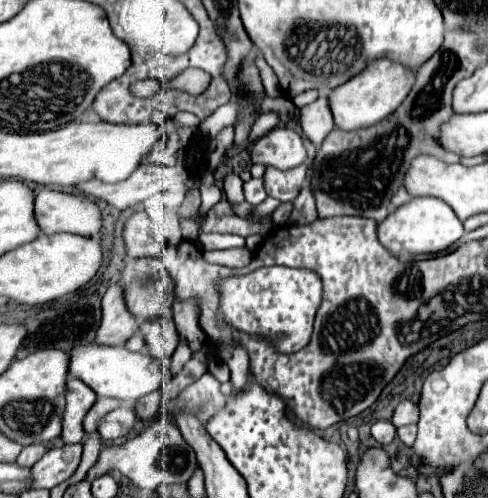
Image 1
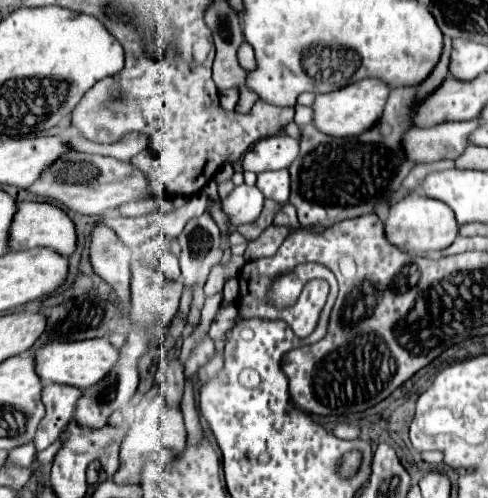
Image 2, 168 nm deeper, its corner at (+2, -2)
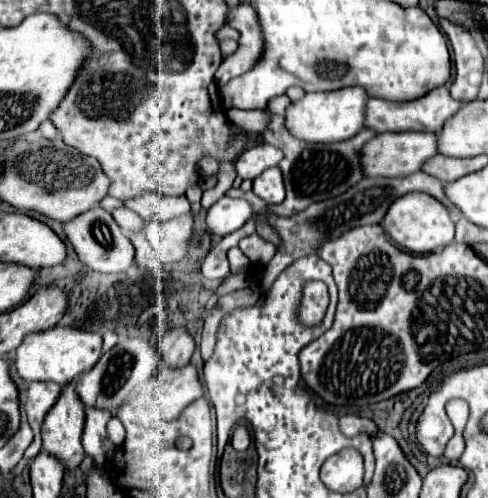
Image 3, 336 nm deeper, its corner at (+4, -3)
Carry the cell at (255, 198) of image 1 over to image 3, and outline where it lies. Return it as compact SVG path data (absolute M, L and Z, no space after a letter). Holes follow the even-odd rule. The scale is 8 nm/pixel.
M222 197L208 209L206 225L212 235L224 237L224 235L240 229L250 217L252 217L252 207L246 199Z

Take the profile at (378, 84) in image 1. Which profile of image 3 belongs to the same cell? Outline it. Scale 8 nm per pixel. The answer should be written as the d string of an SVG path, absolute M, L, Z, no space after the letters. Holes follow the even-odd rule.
M344 87L328 93L306 93L300 101L294 101L286 109L286 129L292 137L308 143L332 143L354 137L364 123L364 109L370 97L360 87Z

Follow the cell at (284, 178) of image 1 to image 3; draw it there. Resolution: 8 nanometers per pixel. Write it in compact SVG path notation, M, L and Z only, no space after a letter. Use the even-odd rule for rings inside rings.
M272 167L272 169L266 169L264 173L260 173L260 177L254 179L252 191L270 205L282 203L284 201L284 181L282 181L280 169Z

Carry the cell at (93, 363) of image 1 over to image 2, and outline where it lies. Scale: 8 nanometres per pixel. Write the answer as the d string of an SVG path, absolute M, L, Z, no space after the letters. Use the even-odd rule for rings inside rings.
M94 338L94 340L82 340L82 342L52 342L36 350L36 372L44 384L50 382L60 382L60 384L70 384L76 388L92 388L108 376L120 360L120 352L108 342L108 338Z

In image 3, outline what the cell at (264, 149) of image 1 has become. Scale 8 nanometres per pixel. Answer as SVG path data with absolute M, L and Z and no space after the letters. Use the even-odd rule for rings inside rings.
M260 143L260 145L256 145L256 147L250 147L250 149L242 151L240 157L236 157L234 167L236 167L238 177L242 177L242 179L254 179L254 177L258 177L264 169L278 165L278 161L280 161L282 157L284 157L284 155L282 155L280 149Z

